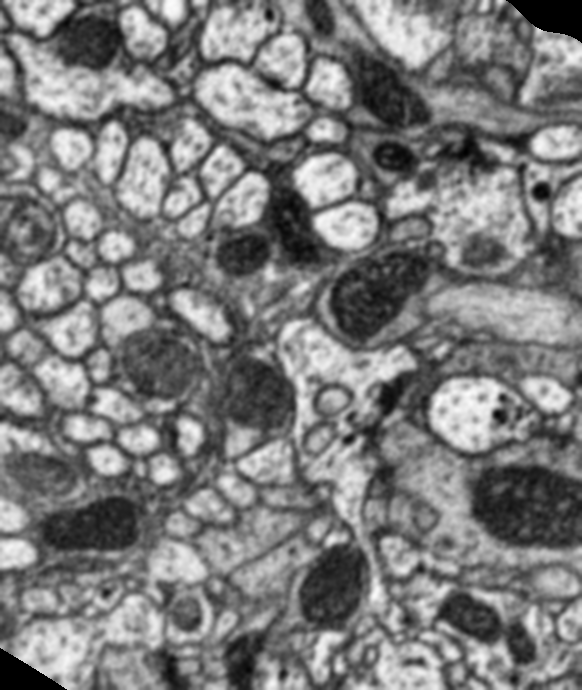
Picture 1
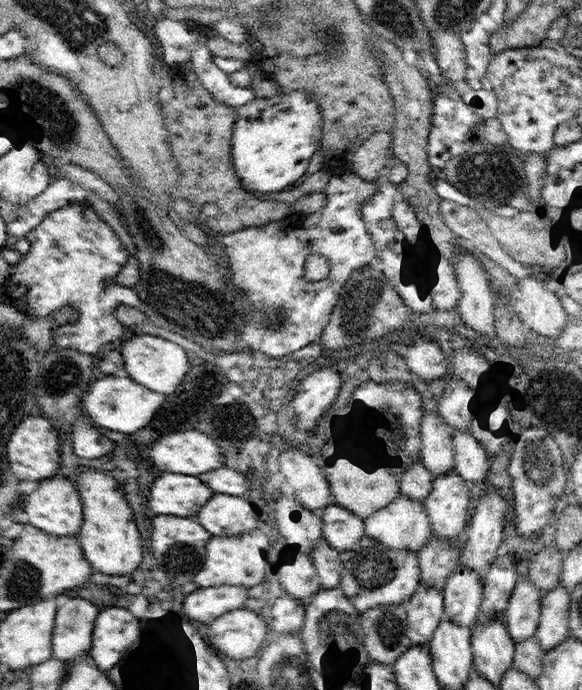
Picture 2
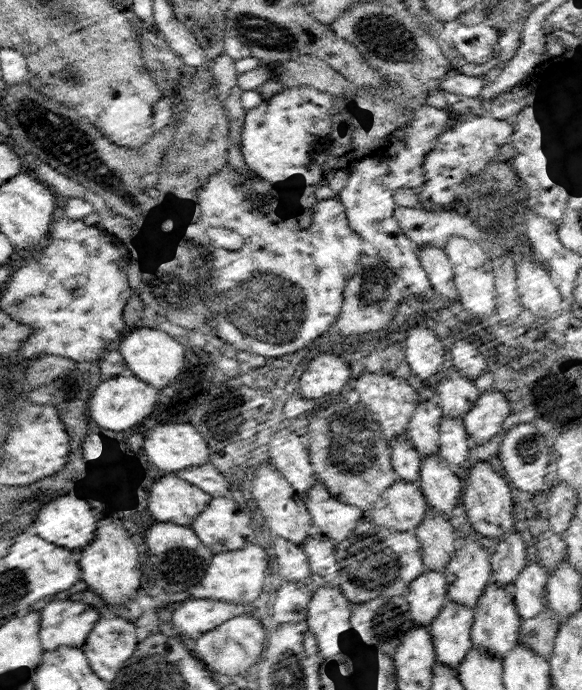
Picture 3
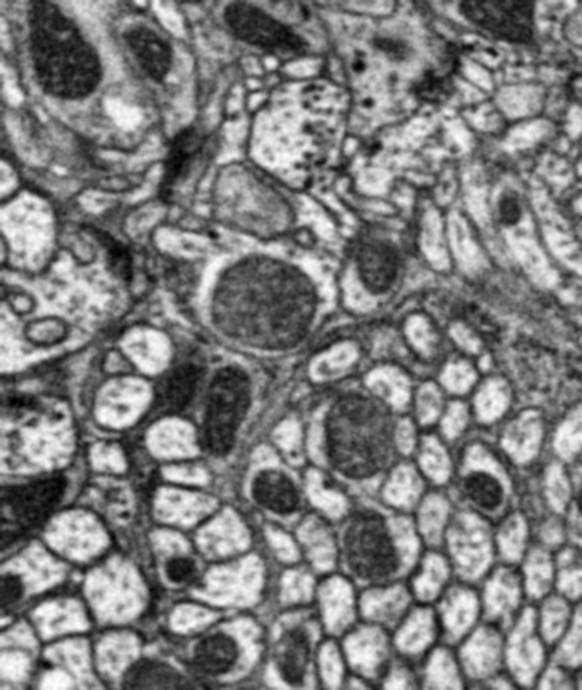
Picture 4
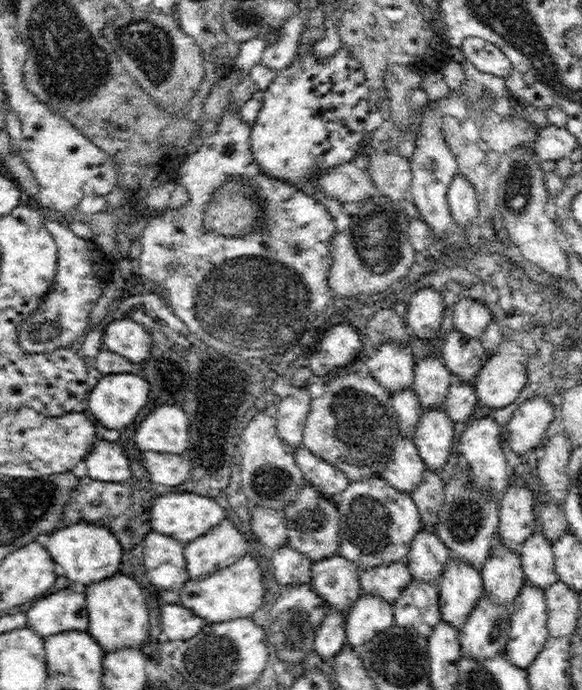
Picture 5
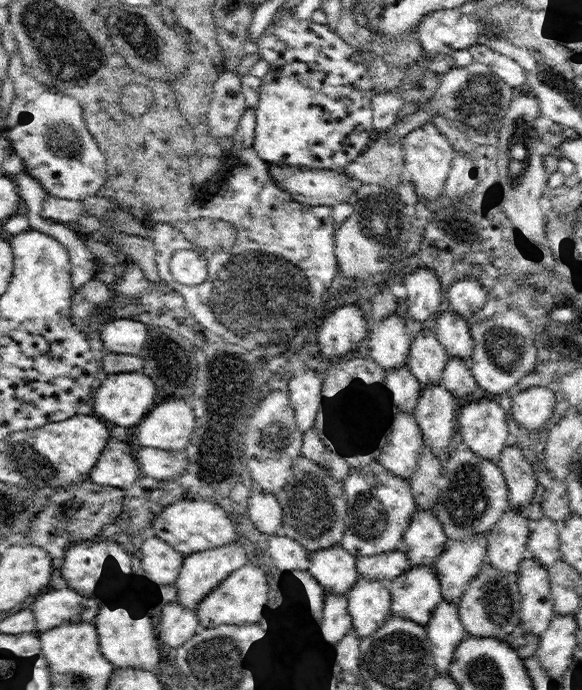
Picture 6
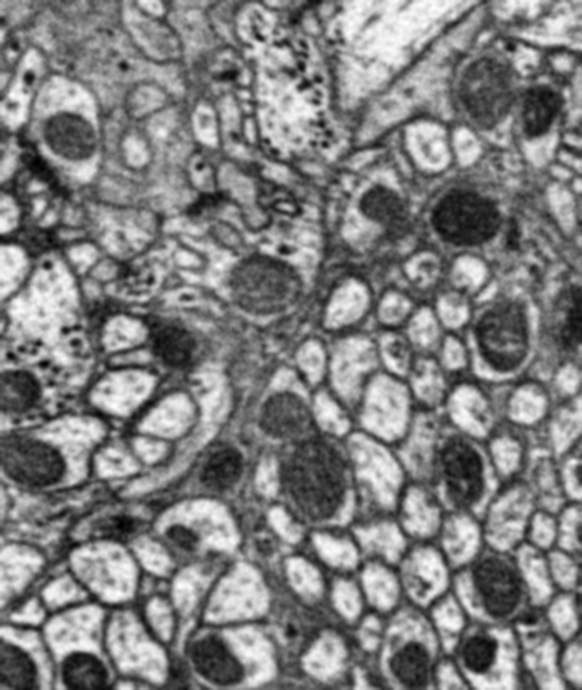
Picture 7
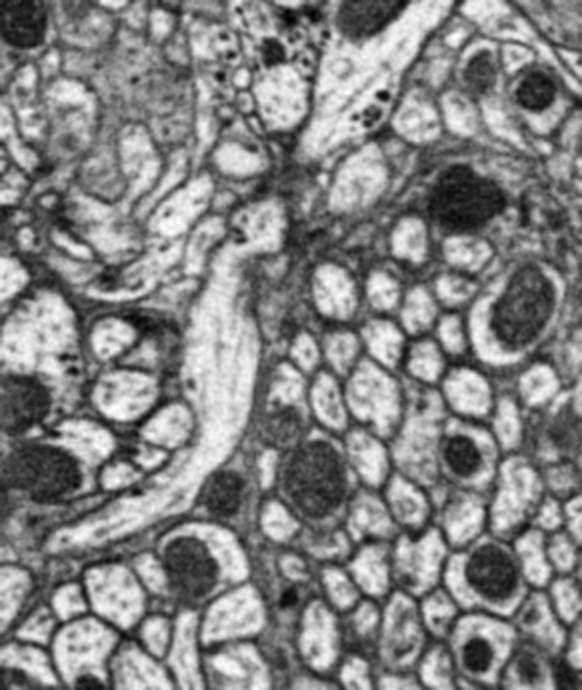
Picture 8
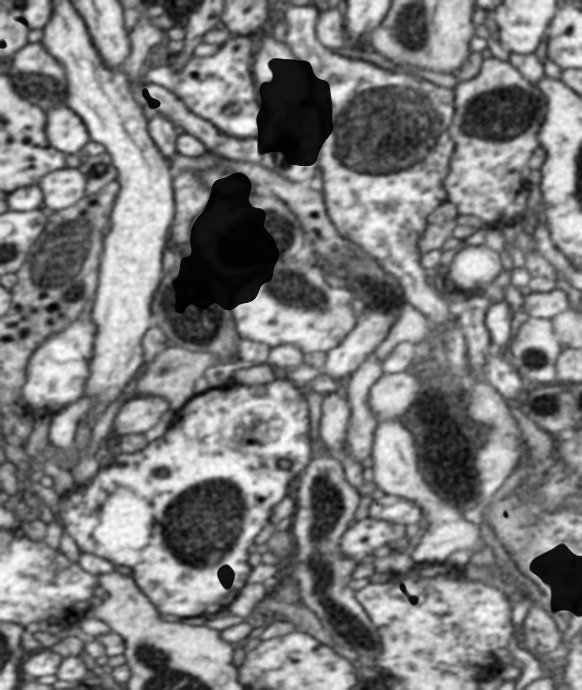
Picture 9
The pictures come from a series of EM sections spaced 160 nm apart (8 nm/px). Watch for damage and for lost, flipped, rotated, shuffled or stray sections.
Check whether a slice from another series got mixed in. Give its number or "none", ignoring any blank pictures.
9

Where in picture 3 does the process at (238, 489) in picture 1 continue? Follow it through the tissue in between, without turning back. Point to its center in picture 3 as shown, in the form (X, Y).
(435, 261)

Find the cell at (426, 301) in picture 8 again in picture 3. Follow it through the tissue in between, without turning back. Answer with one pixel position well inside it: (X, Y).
(423, 431)

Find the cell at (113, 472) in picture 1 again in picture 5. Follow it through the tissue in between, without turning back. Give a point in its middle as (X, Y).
(500, 382)

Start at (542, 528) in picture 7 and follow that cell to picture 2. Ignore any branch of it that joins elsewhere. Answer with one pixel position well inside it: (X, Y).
(524, 612)

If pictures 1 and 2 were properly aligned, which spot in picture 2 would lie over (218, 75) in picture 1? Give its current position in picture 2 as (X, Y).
(100, 546)

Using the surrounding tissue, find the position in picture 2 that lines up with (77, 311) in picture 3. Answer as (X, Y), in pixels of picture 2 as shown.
(74, 301)

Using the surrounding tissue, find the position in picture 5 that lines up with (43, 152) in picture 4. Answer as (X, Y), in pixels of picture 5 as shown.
(44, 155)

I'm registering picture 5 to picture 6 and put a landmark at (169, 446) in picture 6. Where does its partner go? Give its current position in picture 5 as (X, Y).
(164, 445)

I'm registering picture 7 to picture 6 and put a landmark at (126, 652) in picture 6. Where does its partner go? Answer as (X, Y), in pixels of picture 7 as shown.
(125, 641)

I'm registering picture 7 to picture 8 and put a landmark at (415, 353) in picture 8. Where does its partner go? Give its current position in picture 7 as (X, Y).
(419, 348)

